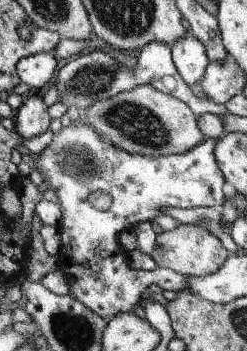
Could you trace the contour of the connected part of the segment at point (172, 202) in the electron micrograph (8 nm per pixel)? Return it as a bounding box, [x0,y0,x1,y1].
[30,119,227,321]

